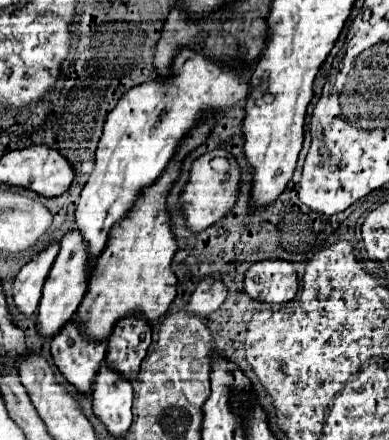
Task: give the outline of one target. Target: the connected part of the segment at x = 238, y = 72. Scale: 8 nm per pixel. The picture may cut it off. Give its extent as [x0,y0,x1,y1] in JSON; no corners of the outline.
[75,50,249,260]

